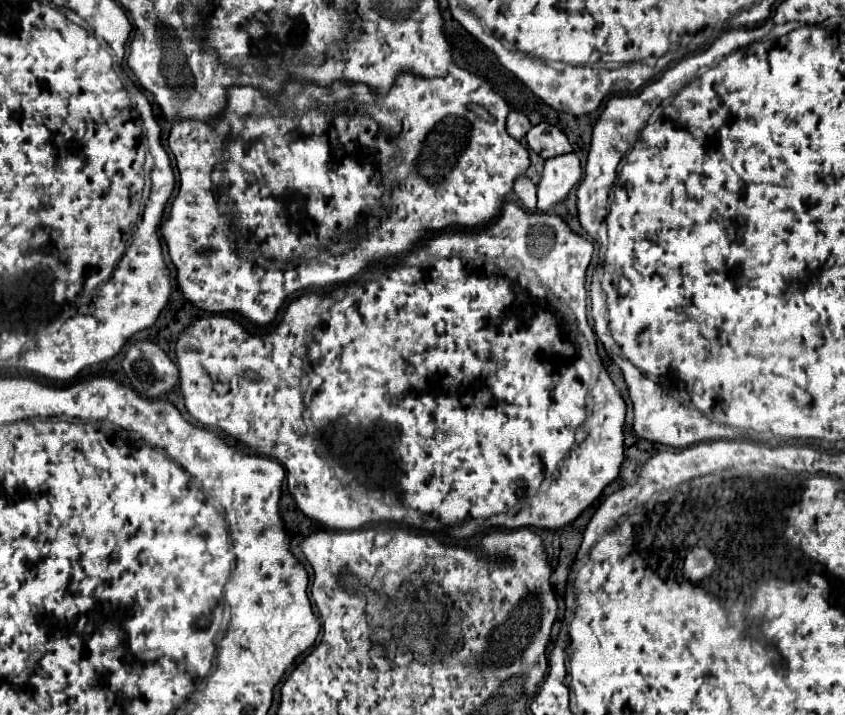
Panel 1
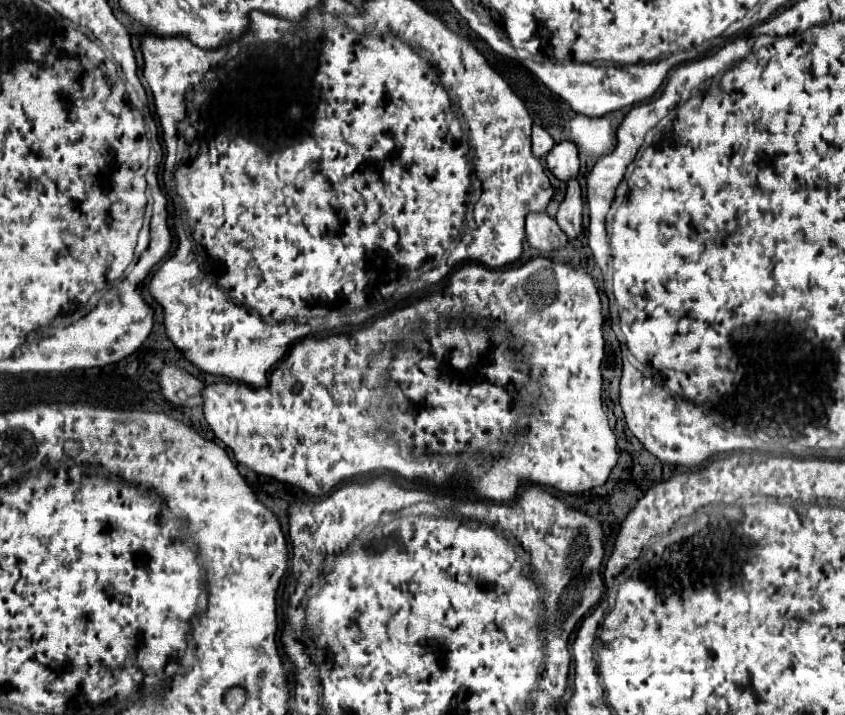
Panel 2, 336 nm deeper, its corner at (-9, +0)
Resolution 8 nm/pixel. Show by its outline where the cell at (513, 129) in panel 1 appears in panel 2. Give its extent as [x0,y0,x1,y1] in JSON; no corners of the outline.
[532,126,556,158]

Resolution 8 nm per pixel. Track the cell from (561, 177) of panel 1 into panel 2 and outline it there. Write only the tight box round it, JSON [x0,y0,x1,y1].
[556,180,582,240]

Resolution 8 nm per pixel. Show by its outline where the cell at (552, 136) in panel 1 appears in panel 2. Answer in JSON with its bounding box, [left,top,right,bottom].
[546,142,580,182]

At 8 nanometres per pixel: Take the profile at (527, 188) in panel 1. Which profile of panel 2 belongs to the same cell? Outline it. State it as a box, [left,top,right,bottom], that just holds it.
[526,212,568,254]

